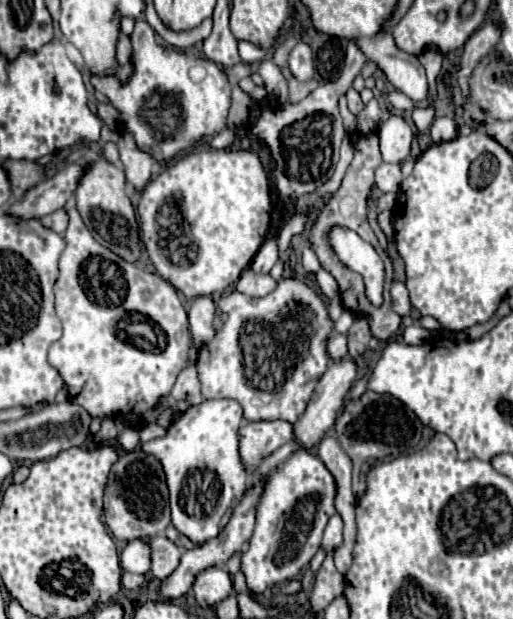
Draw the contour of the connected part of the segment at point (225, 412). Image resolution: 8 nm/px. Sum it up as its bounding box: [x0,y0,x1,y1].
[142,398,248,544]

